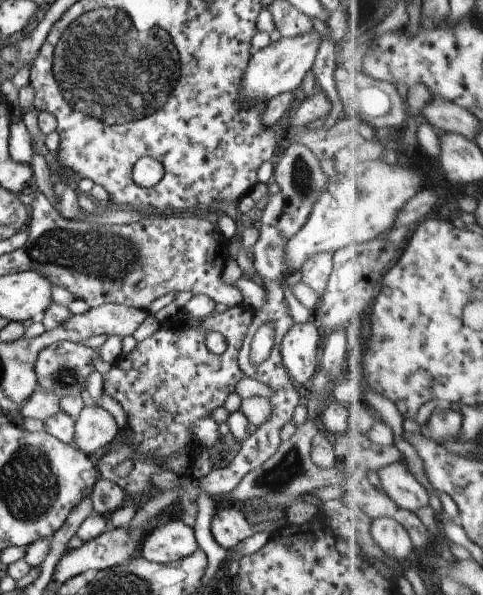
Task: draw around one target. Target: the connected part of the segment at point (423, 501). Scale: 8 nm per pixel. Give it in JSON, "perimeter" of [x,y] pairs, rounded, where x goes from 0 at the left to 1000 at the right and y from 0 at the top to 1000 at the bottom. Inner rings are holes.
{"perimeter":[[[820,776],[791,787],[776,800],[793,822],[828,852],[870,859],[890,849],[890,825],[845,788],[841,776]]]}

